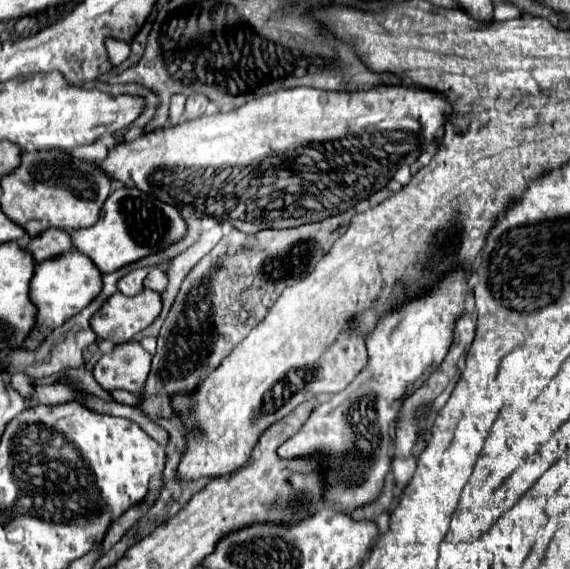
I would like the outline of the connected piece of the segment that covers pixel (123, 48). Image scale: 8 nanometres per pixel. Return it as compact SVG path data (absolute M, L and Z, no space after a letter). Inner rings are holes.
M113 38L106 39L108 58L112 65L118 66L125 61L130 54L130 44Z

